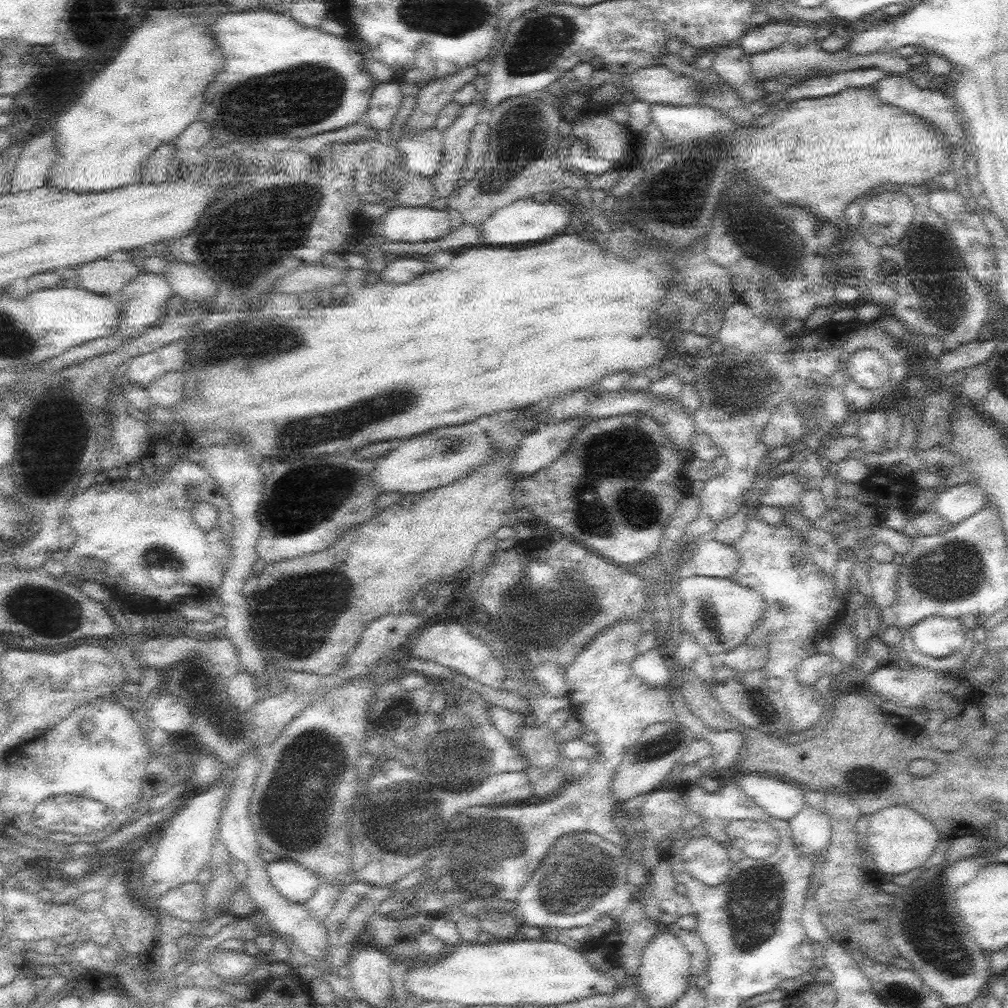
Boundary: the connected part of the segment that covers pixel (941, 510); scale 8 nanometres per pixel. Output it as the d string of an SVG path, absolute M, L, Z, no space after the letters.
M974 484L942 487L932 512L952 524L960 524L969 516L980 512L987 505L987 498Z

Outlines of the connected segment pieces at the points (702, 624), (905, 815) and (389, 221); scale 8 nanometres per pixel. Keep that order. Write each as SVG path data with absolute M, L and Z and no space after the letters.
M684 574L678 591L683 602L680 618L682 634L690 633L714 659L744 643L765 617L767 604L762 593L750 587L744 588L730 577Z
M891 806L886 807L884 810L875 812L869 815L869 825L868 825L868 850L872 852L871 864L876 864L877 870L882 870L884 874L906 874L922 864L930 864L930 856L936 850L936 847L940 843L941 836L940 831L936 828L936 825L929 819L926 818L921 812L916 809L906 807L906 806Z
M432 206L398 207L384 214L383 233L388 242L432 242L450 234L455 223L445 210Z

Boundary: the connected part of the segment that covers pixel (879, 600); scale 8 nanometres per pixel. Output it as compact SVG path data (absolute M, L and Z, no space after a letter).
M869 556L869 579L873 588L873 598L880 608L892 607L898 598L898 565L893 561L886 564L876 562Z

